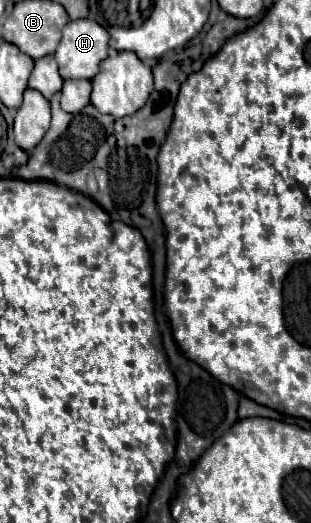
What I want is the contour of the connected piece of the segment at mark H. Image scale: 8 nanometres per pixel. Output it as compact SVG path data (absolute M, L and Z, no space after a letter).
M90 18L70 20L62 30L62 40L54 56L60 66L60 76L64 76L64 80L74 78L90 80L98 72L98 64L108 56L108 32L100 24L96 24L96 20Z

